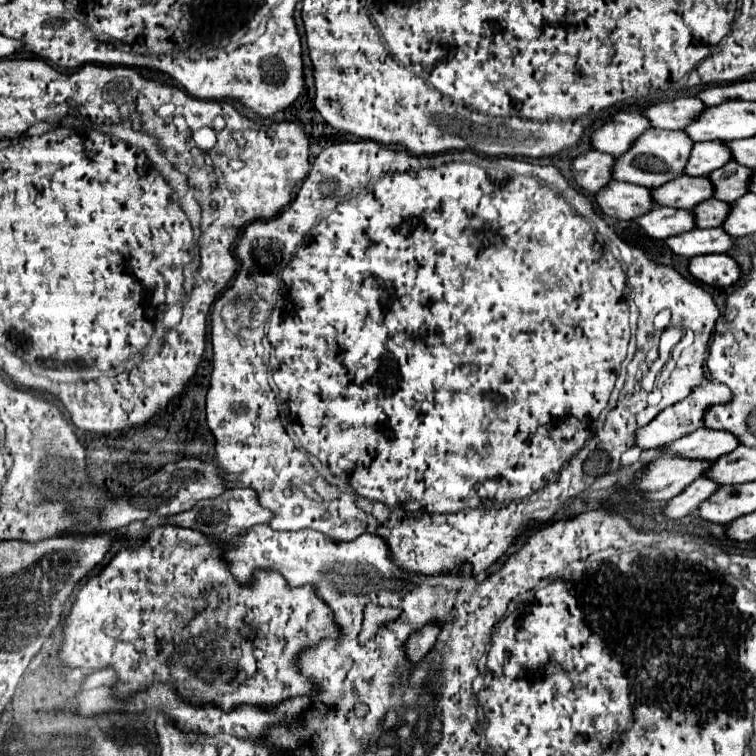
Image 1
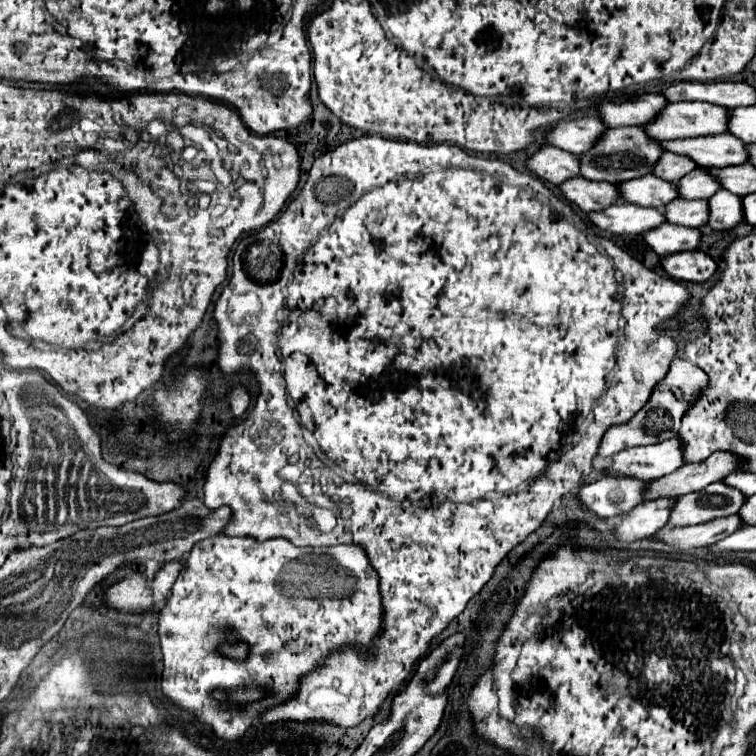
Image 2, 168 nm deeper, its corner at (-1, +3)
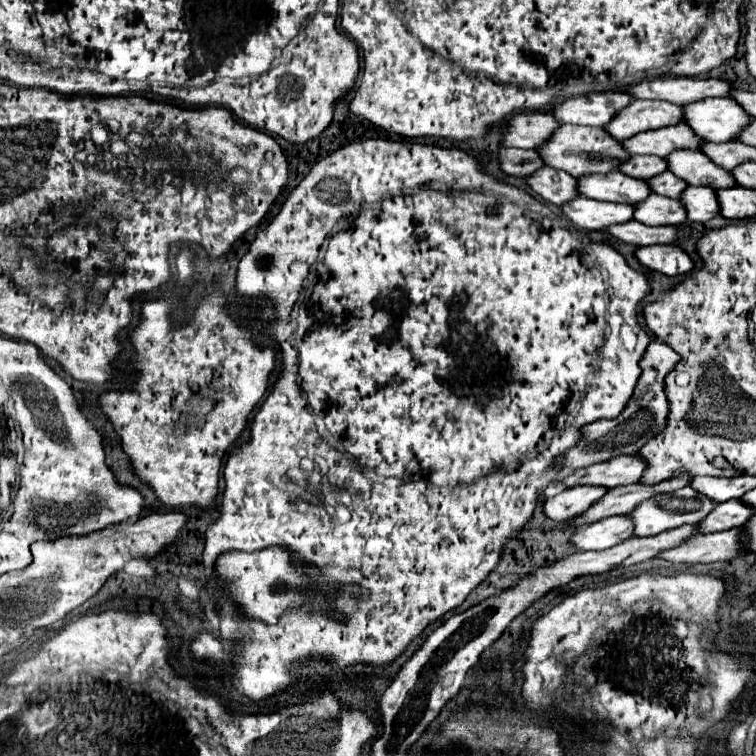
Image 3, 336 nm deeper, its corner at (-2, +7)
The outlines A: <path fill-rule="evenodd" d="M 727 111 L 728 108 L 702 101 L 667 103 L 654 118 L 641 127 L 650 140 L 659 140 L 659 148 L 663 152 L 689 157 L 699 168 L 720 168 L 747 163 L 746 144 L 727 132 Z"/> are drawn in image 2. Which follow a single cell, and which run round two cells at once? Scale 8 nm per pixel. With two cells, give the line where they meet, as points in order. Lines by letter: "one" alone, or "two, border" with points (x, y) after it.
A: two, border (726, 132), (692, 136), (659, 141)

